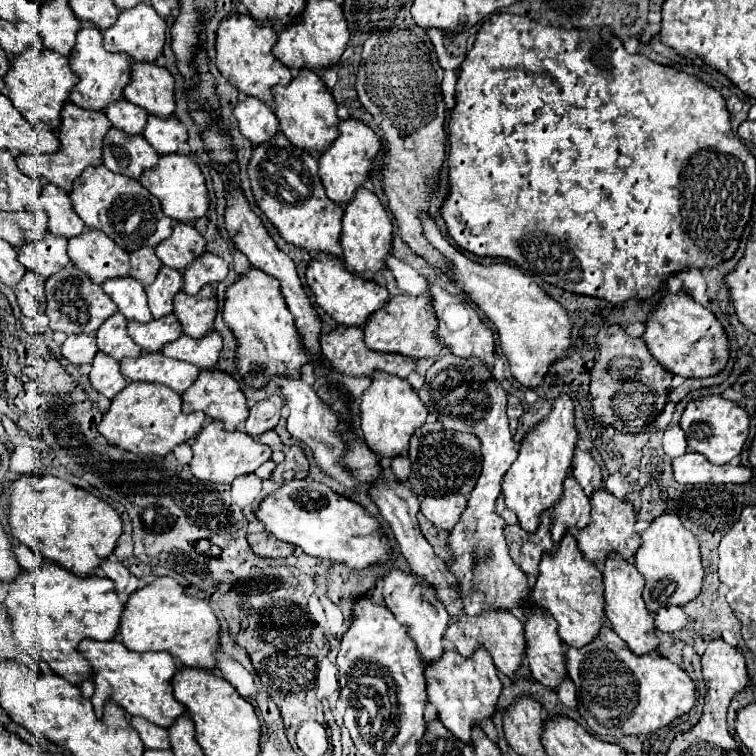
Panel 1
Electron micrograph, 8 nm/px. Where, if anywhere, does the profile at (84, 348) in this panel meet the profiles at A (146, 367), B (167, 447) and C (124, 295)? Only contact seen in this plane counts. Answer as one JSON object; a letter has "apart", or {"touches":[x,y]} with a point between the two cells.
{"A":"apart","B":"apart","C":"apart"}

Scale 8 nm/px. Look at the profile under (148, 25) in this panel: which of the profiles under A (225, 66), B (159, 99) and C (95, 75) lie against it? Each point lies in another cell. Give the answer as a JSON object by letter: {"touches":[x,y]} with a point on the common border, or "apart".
{"A":"apart","B":{"touches":[143,60]},"C":{"touches":[114,52]}}

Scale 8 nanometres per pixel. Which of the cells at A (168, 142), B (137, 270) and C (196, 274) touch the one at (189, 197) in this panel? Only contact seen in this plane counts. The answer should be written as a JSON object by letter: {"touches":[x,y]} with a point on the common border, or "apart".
{"A":{"touches":[168,154]},"B":"apart","C":"apart"}

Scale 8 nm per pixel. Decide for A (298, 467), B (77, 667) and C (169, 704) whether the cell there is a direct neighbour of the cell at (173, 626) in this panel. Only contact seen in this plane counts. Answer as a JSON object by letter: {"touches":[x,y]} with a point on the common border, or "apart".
{"A":"apart","B":{"touches":[120,619]},"C":{"touches":[149,651]}}

